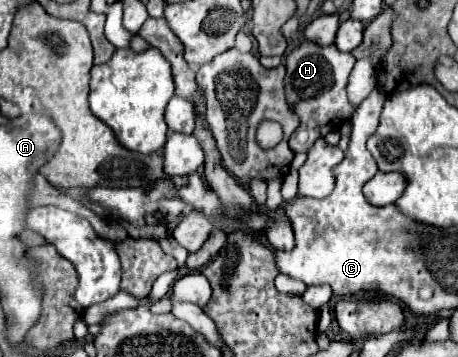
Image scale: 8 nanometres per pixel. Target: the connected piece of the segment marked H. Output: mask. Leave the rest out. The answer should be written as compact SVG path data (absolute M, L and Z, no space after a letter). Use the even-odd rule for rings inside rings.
M303 41L287 55L285 93L291 103L291 109L301 119L301 125L295 129L295 133L289 139L289 147L293 153L309 151L317 139L325 137L331 131L337 131L345 121L353 117L357 105L351 105L347 97L347 83L355 61L357 59L351 53L341 53L335 45L321 47L311 41ZM299 91L309 91L309 93L301 95Z

